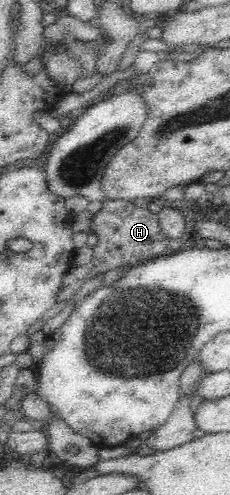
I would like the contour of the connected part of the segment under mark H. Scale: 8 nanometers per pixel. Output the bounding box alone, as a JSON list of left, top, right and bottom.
[57,199,170,303]

